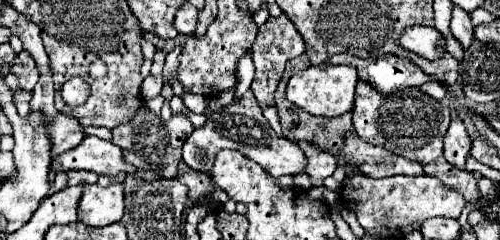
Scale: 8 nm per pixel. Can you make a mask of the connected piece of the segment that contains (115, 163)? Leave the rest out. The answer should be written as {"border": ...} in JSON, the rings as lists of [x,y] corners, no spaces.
{"border":[[[85,137],[79,147],[59,155],[59,159],[51,163],[51,171],[69,169],[87,169],[109,177],[117,177],[119,173],[137,173],[137,169],[125,161],[121,147],[99,137]]]}

